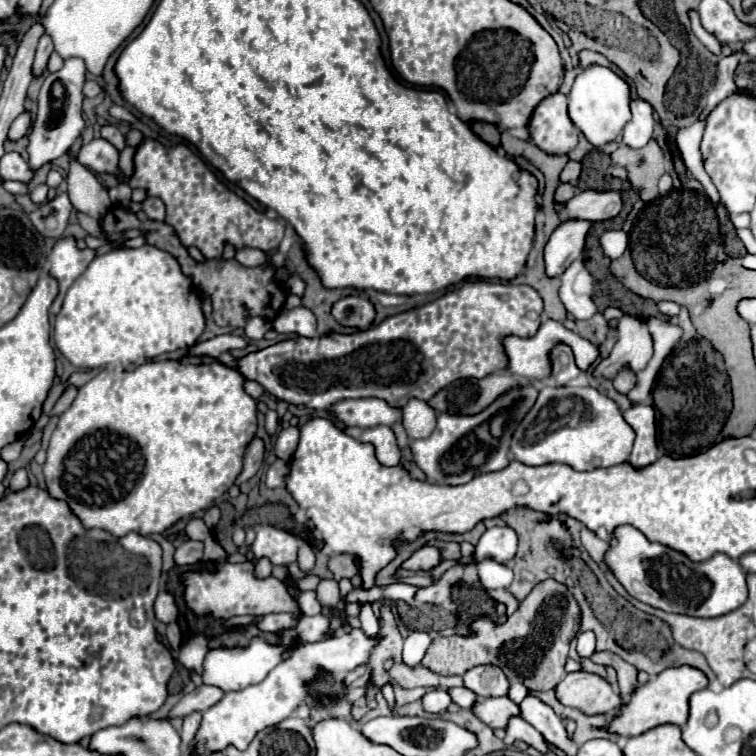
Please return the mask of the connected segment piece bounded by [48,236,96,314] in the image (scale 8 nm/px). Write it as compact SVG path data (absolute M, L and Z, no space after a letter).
M68 236L68 238L58 238L56 244L52 246L50 254L48 254L48 262L50 262L50 268L48 268L48 274L52 278L58 280L58 296L56 300L52 302L50 306L50 312L52 314L58 314L60 308L62 308L62 300L64 300L64 294L66 290L72 286L72 282L88 268L88 264L96 258L96 250L92 248L84 248L80 250L76 246L76 238Z

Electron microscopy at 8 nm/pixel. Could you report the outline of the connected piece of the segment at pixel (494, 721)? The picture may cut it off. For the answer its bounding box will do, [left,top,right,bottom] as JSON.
[470,696,518,728]

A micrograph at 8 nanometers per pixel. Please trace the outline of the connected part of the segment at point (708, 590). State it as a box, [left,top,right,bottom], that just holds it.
[604,526,748,618]

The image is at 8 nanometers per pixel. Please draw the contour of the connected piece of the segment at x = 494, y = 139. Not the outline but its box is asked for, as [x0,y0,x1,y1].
[470,122,500,148]

